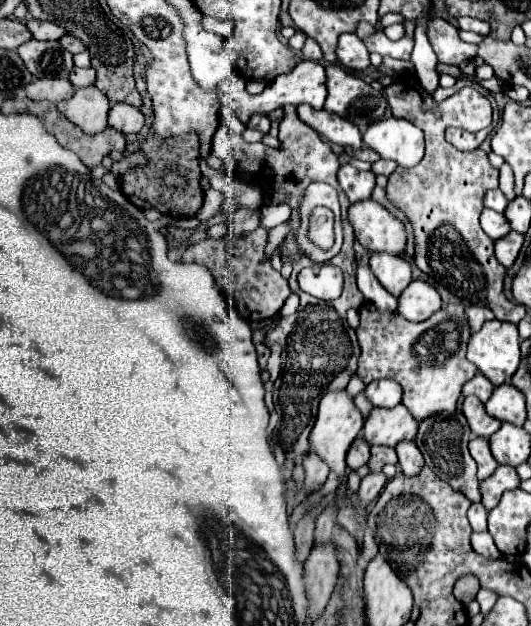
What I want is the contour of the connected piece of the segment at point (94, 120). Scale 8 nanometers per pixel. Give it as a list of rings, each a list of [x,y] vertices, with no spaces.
[[[94,85],[76,89],[72,99],[56,105],[60,115],[70,119],[76,127],[80,127],[86,135],[96,135],[106,129],[106,117],[110,111],[106,95]]]

